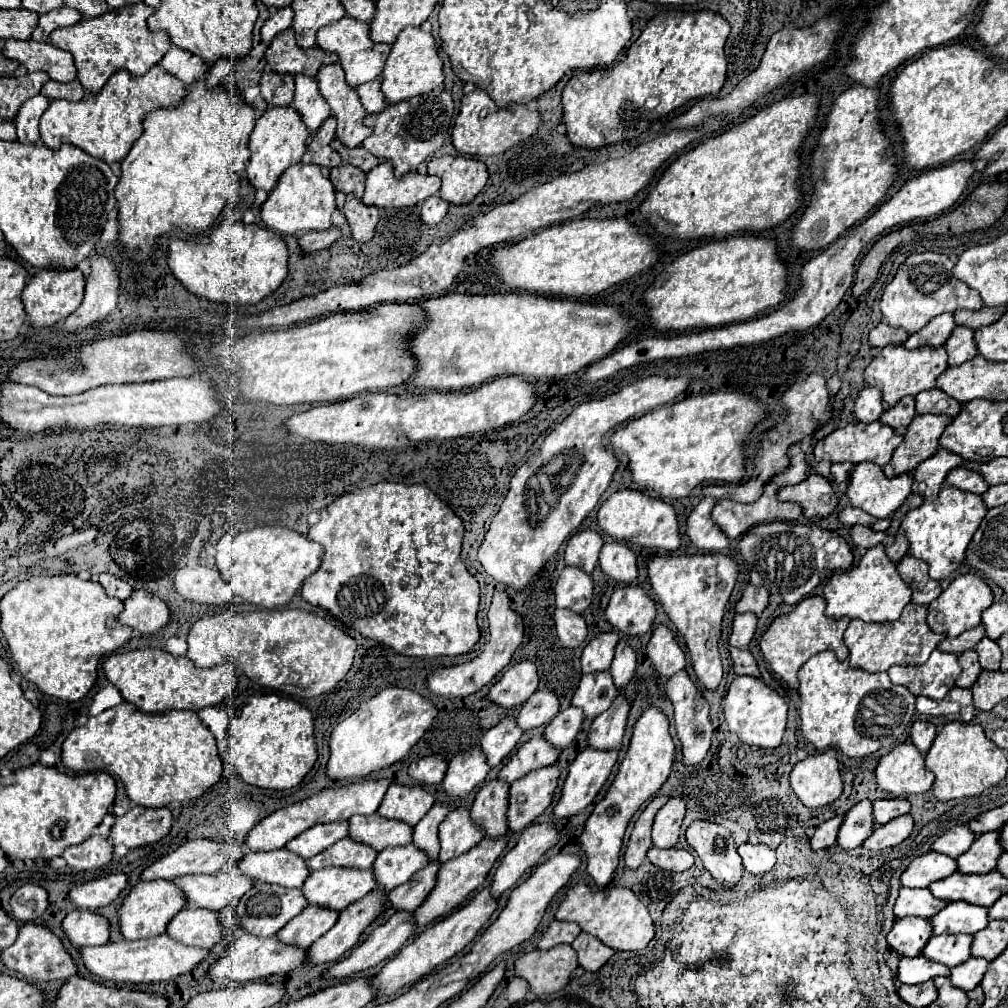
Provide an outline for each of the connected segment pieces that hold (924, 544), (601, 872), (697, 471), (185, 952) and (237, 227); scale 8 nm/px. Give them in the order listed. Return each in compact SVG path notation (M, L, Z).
M957 467L955 471L949 471L949 475L945 477L945 485L939 489L935 501L925 501L921 507L909 511L901 521L901 529L909 541L909 555L923 559L929 565L931 579L939 581L949 577L965 559L965 549L987 513L987 507L981 501L981 493L985 493L987 487L989 485L983 481L979 473L969 471L965 467Z
M649 705L635 721L625 759L621 761L619 771L617 771L611 787L607 789L605 797L595 805L591 817L585 823L583 833L579 837L581 849L587 855L587 873L591 875L591 879L595 881L597 887L605 887L607 881L613 879L613 873L619 863L619 851L623 845L625 829L627 829L631 817L635 815L635 811L647 799L651 799L659 791L659 787L665 783L665 779L671 773L673 757L675 757L675 743L669 735L669 721L657 705Z
M709 393L701 397L687 397L673 405L663 405L645 413L639 419L629 421L625 427L617 429L609 443L613 449L621 451L629 457L629 469L633 473L633 481L647 489L659 493L661 499L683 499L703 481L723 481L723 483L737 483L745 475L743 465L743 441L749 431L765 417L765 411L759 401L741 393Z
M159 935L147 941L119 941L119 943L105 943L99 947L83 947L79 949L85 969L99 977L101 981L117 987L137 987L137 985L149 985L173 979L177 975L183 975L191 971L199 961L203 961L209 953L209 949L199 947L187 947L169 935Z
M225 221L219 227L211 229L205 239L191 241L183 237L171 237L167 245L167 261L173 275L195 295L229 305L253 305L275 291L281 281L287 277L287 245L275 231L269 231L257 223L245 225L241 221Z

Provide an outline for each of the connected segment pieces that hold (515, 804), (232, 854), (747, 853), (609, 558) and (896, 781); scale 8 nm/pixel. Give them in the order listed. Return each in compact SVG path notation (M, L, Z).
M555 763L531 771L529 775L511 785L509 807L507 807L507 819L511 831L523 831L549 807L557 789L557 779L559 769Z
M207 839L187 841L173 853L161 857L141 873L141 881L175 879L181 875L203 875L215 873L225 863L237 863L245 855L243 843L217 843Z
M743 843L737 847L737 853L743 859L743 867L753 875L763 875L771 871L771 867L775 865L775 851L767 845Z
M605 543L599 555L599 565L603 573L619 583L633 583L637 579L637 557L623 543Z
M905 741L891 753L883 755L875 769L875 775L877 785L895 797L925 793L935 781L935 775L925 767L923 755L911 741Z

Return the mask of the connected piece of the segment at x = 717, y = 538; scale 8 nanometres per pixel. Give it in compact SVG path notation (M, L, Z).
M705 497L687 517L685 533L689 541L705 551L705 553L725 553L729 547L727 535L711 521L711 509L715 505L715 499Z

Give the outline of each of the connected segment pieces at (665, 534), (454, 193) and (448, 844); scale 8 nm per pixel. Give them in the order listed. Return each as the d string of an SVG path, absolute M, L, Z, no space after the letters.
M617 491L613 493L599 509L597 521L603 533L617 541L633 543L639 547L653 547L653 549L663 549L663 551L677 551L679 549L679 523L675 509L661 501L653 499L649 495L643 495L639 491Z
M435 157L427 163L427 173L441 177L441 197L449 203L463 205L471 203L473 197L483 191L487 183L485 163L471 157Z
M453 809L439 825L439 841L441 841L439 861L445 863L453 857L467 853L481 839L483 839L481 831L477 831L473 821L469 819L469 809Z

